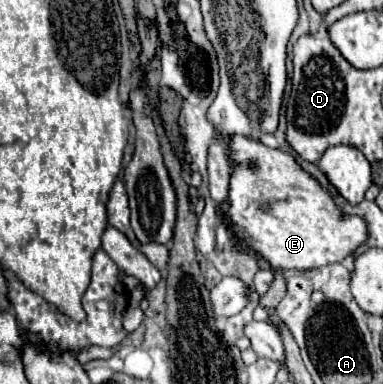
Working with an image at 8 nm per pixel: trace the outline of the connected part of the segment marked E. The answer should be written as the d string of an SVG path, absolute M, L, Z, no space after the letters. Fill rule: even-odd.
M233 137L231 149L235 161L239 163L231 173L229 185L229 213L235 223L235 233L239 233L243 245L251 245L253 251L261 253L273 269L315 269L331 263L341 263L367 241L367 221L359 215L345 215L335 205L333 195L323 189L321 183L295 161L293 155L265 147L263 143L251 141L247 137ZM249 163L255 163L257 167L253 169Z

